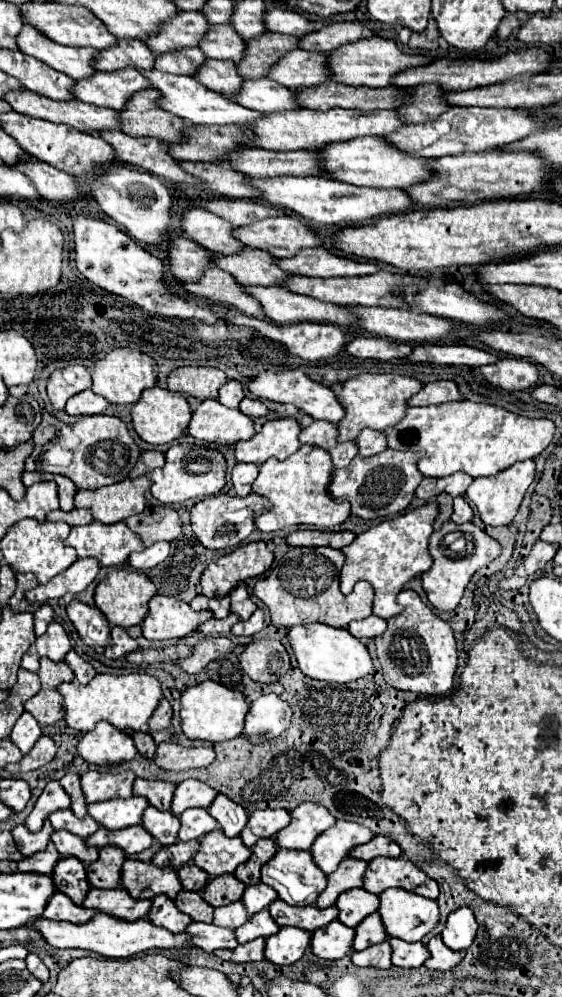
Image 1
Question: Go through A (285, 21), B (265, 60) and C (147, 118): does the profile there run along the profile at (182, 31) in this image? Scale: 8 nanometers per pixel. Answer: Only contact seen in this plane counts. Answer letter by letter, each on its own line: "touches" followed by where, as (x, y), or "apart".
A: apart
B: apart
C: apart

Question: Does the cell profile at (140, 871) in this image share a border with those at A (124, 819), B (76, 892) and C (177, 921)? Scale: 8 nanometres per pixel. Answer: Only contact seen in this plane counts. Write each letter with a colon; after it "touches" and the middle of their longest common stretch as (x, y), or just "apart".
A: apart
B: apart
C: touches (164, 895)

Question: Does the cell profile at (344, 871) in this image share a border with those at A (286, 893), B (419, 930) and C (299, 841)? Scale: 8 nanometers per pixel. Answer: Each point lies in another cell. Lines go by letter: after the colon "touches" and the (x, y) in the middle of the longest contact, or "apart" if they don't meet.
A: touches (323, 890)
B: apart
C: apart

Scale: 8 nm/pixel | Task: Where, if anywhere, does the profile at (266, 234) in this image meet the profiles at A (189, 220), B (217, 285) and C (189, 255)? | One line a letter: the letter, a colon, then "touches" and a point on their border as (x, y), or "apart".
A: touches (238, 239)
B: apart
C: apart

